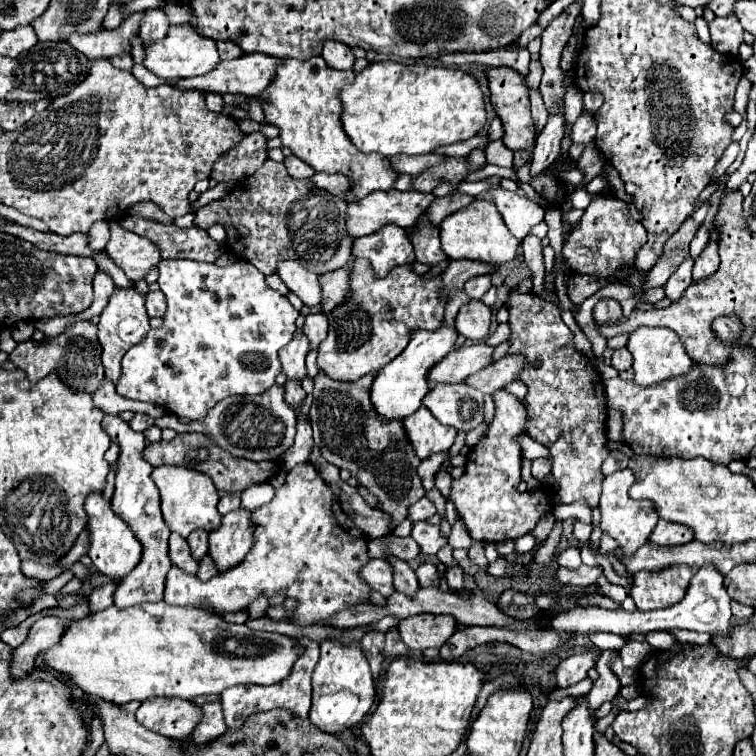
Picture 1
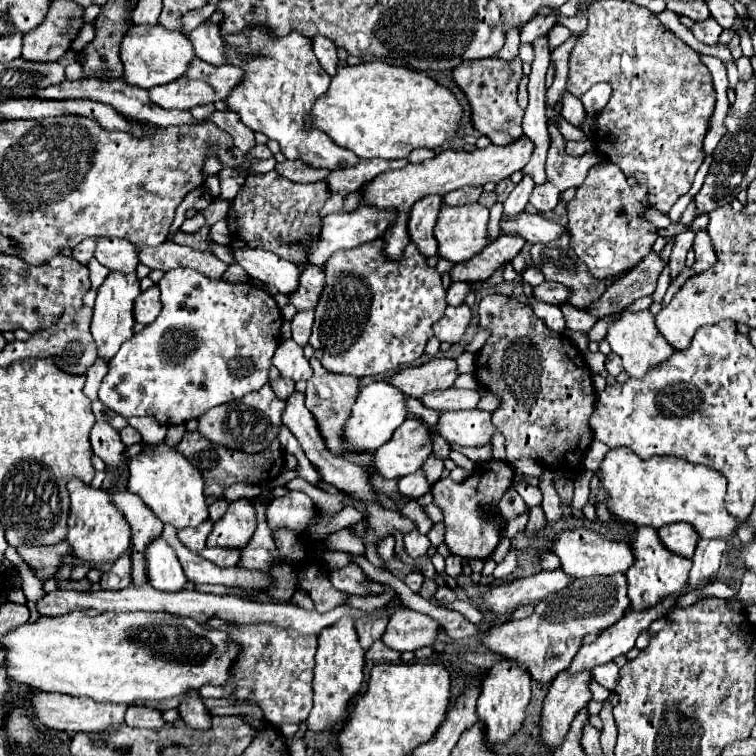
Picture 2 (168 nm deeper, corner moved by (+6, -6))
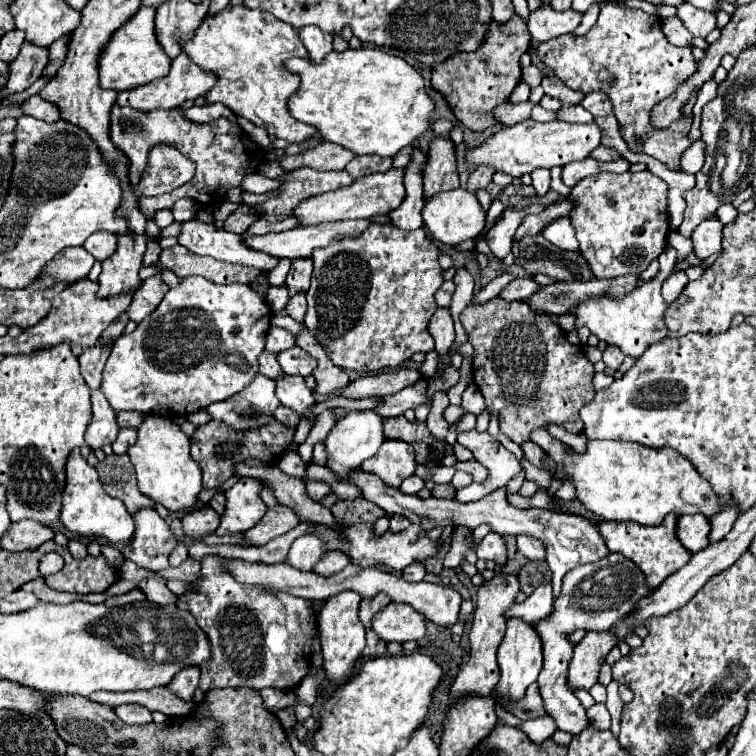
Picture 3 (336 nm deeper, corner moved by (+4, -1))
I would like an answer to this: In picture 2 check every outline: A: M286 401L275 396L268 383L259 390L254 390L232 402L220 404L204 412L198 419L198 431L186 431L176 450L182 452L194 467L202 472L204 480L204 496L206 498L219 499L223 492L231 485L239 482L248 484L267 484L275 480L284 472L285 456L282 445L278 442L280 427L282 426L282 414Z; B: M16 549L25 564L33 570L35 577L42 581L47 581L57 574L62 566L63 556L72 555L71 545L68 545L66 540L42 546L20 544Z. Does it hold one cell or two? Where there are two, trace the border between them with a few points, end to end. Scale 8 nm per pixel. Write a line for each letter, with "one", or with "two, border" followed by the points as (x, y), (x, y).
A: two, border (198, 431), (208, 439), (247, 453), (261, 451), (277, 439)
B: one

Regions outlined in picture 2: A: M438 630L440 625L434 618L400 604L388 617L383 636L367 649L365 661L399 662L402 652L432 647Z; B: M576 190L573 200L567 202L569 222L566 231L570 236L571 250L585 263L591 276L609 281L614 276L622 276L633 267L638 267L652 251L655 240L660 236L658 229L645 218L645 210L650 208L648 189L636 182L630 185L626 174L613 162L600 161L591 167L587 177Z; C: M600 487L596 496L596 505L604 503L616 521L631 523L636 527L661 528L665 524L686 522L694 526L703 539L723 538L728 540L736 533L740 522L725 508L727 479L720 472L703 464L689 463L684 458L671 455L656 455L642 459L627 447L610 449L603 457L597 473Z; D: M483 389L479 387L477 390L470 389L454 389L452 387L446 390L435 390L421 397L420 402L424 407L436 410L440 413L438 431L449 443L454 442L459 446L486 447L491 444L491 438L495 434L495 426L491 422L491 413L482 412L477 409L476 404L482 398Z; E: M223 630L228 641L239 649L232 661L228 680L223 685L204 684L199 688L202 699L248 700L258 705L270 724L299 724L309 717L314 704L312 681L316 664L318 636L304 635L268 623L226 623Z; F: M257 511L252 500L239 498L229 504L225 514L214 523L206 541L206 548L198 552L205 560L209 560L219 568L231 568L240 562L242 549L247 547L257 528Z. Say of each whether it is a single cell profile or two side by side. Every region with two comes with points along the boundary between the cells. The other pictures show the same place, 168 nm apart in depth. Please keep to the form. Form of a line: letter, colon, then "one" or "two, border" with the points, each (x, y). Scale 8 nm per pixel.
A: two, border (379, 639), (390, 647), (400, 653)
B: one
C: one
D: two, border (475, 407), (472, 409), (442, 411), (440, 413)
E: one
F: two, border (206, 547), (217, 546), (241, 549)

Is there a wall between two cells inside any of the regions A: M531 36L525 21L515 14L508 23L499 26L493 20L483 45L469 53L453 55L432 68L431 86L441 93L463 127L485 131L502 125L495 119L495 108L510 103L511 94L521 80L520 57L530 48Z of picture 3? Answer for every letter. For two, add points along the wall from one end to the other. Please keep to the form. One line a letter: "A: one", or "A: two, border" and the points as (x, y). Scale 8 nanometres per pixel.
A: one

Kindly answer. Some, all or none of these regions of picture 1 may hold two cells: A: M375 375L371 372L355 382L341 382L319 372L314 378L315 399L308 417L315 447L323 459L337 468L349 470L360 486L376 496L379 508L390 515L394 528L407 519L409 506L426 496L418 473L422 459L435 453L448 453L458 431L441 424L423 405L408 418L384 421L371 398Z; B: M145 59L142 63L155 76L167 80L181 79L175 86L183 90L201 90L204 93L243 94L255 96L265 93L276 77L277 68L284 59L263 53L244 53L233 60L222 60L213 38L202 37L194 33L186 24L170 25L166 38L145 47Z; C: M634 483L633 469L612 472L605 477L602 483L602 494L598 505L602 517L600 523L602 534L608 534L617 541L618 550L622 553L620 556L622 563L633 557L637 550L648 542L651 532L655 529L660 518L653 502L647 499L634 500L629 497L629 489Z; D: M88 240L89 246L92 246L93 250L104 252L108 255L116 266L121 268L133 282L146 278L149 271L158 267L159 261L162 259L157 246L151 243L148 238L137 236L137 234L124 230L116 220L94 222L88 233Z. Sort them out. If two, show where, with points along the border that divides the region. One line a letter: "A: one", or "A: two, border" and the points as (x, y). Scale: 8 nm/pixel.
A: two, border (404, 419), (403, 427), (405, 433), (414, 452), (421, 459)
B: two, border (221, 61), (207, 73), (181, 79)
C: one
D: two, border (108, 221), (109, 238), (104, 245), (103, 251)

